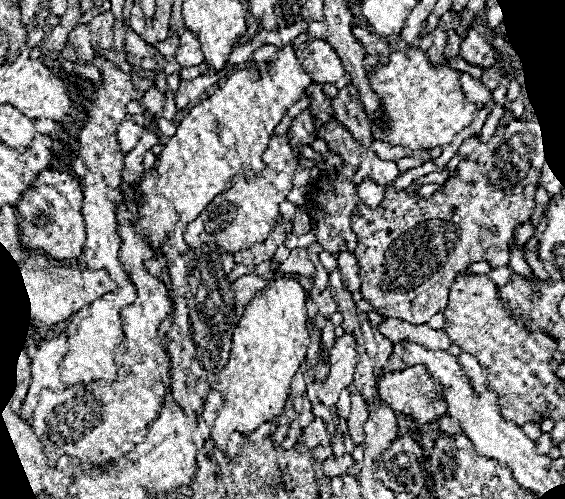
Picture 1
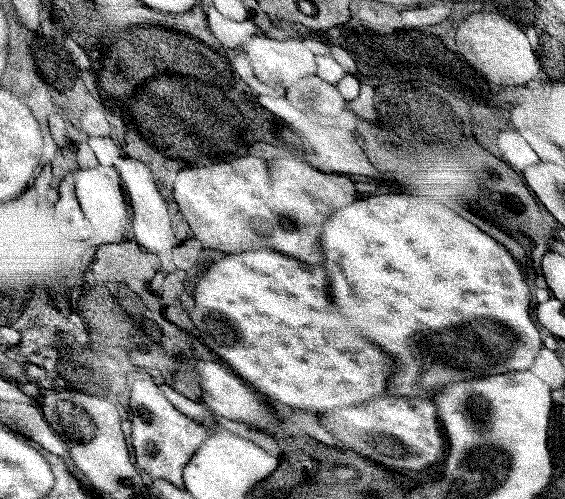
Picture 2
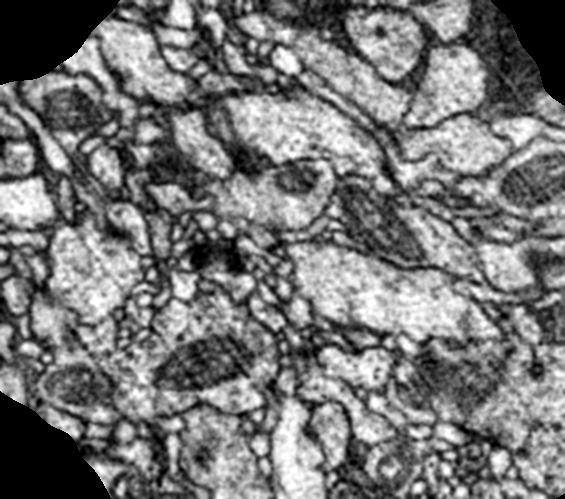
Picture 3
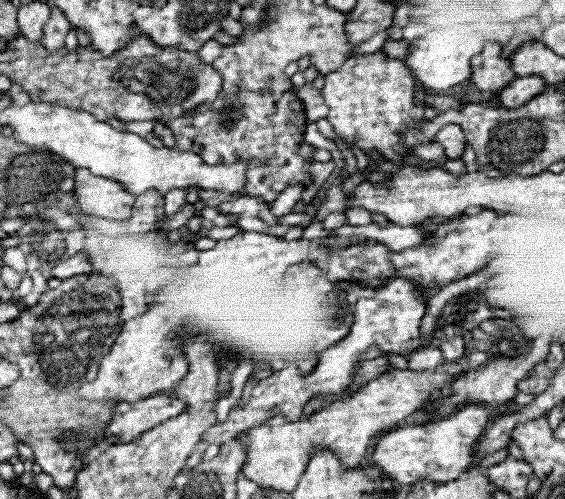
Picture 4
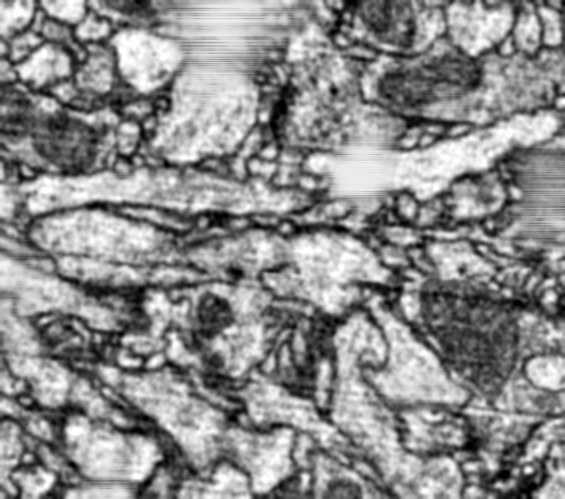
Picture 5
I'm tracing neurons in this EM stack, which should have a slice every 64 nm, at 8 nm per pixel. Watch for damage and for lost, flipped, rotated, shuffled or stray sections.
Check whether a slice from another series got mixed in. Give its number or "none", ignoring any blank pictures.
2

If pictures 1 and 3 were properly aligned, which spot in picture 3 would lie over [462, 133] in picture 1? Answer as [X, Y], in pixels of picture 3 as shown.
[84, 329]

